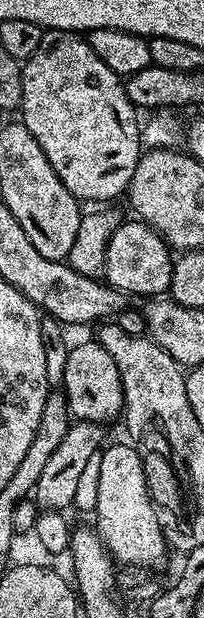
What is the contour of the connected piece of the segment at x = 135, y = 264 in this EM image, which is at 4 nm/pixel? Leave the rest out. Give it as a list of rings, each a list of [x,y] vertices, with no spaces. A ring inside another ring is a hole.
[[[137,219],[123,220],[114,230],[106,252],[105,280],[120,293],[133,295],[139,293],[142,299],[162,295],[169,290],[175,258],[165,239]]]

